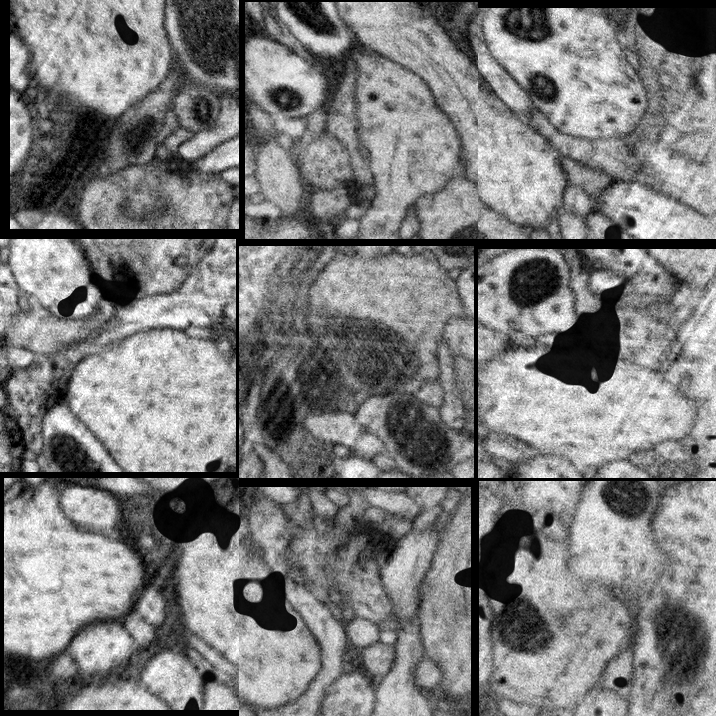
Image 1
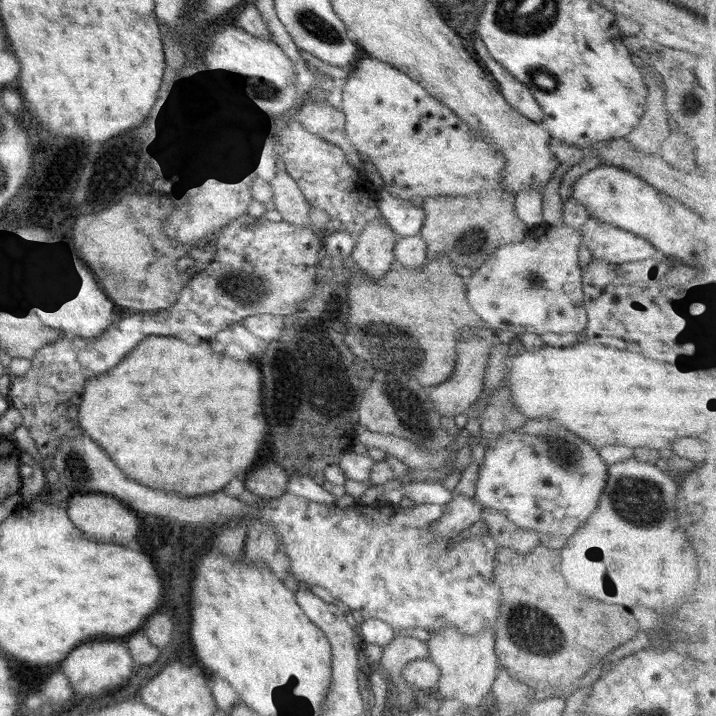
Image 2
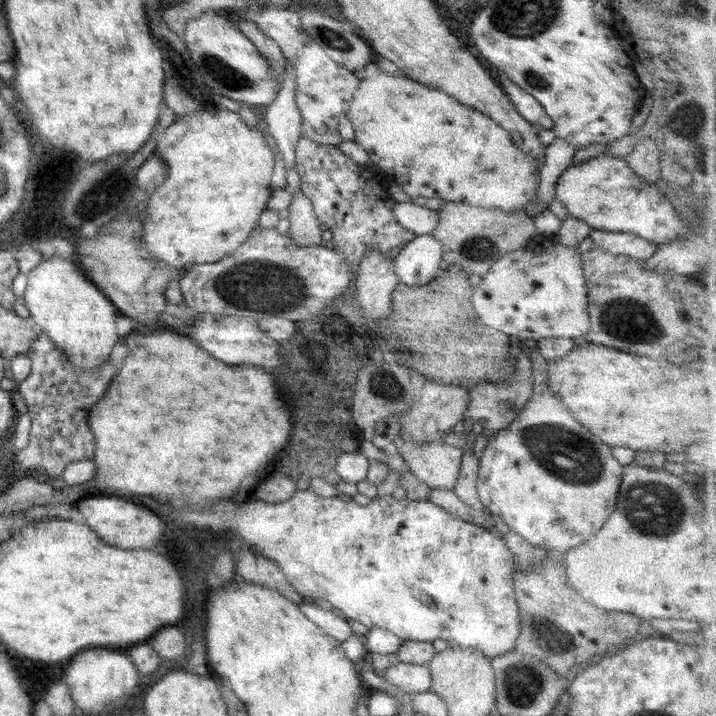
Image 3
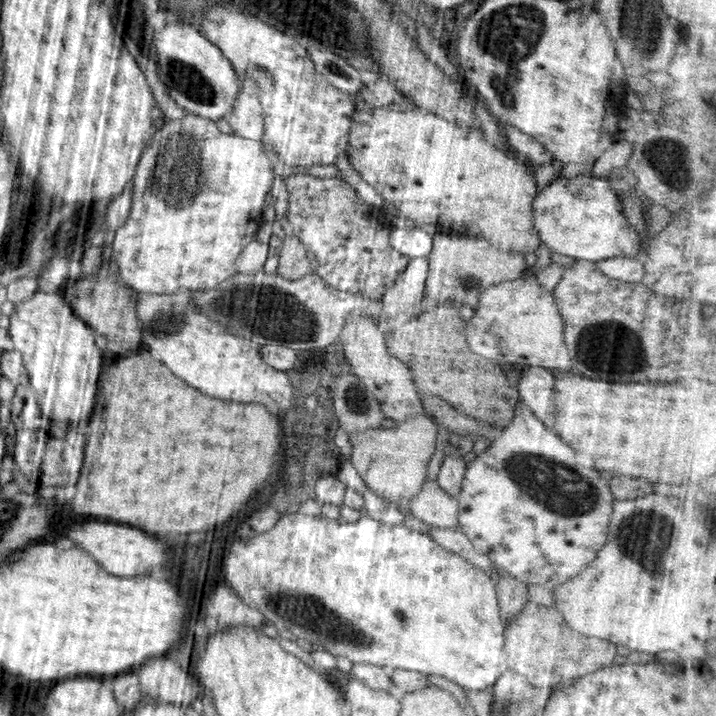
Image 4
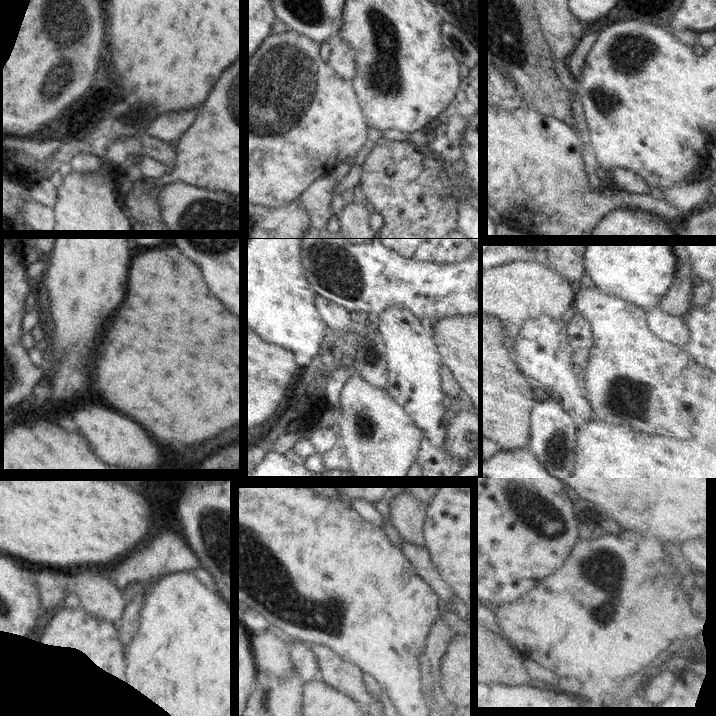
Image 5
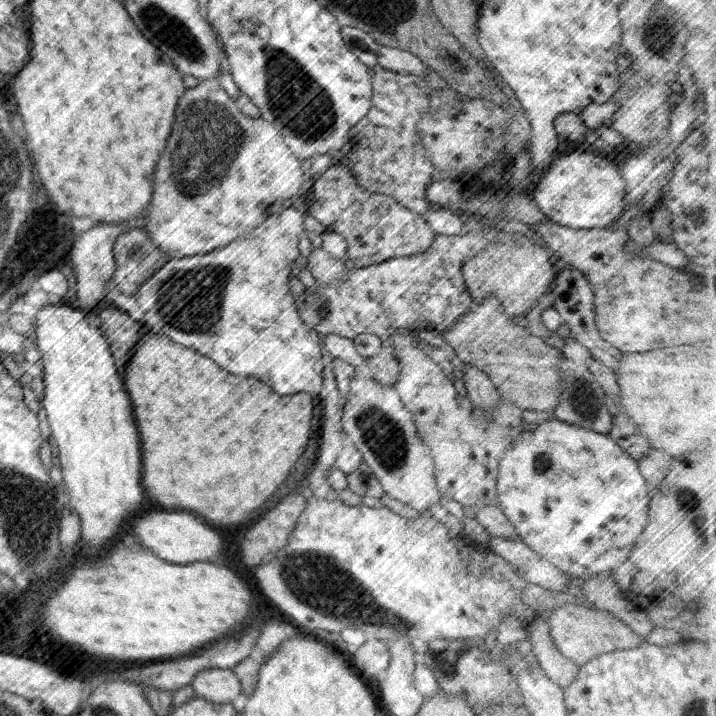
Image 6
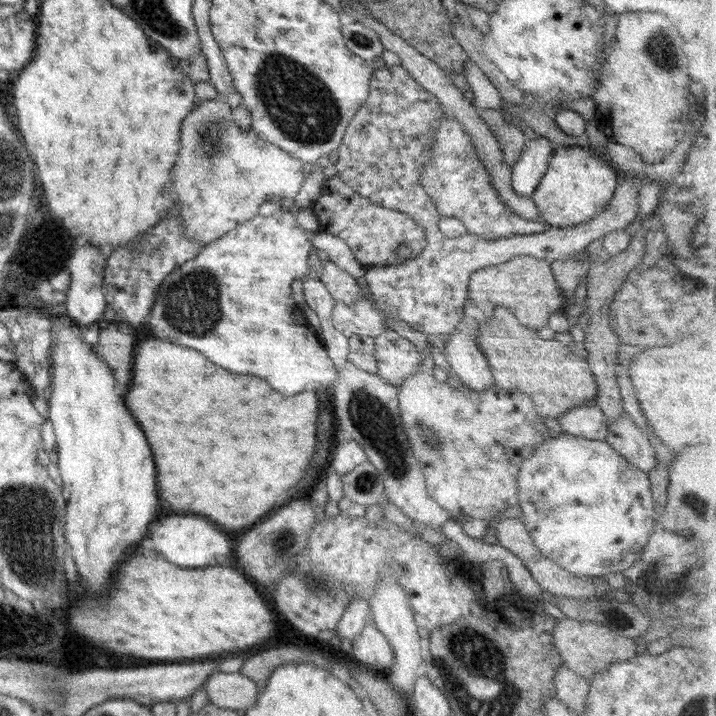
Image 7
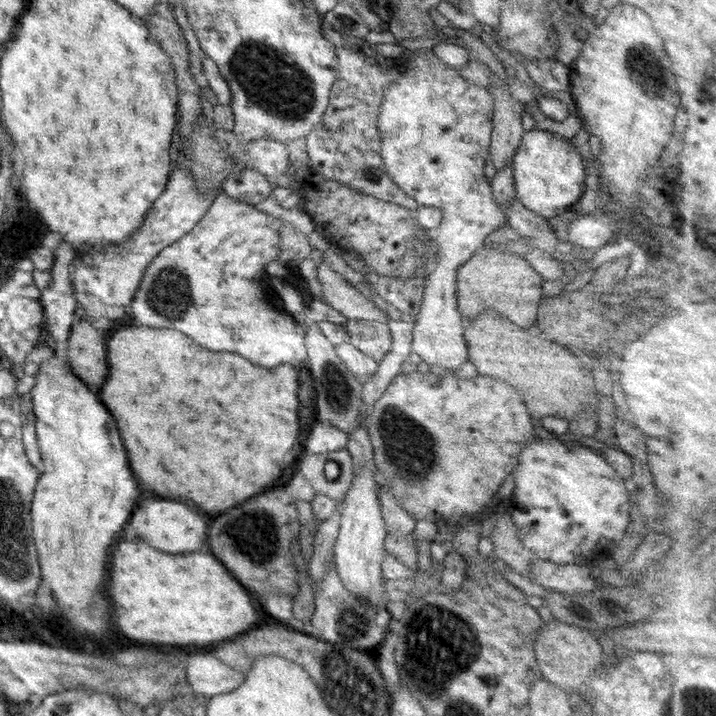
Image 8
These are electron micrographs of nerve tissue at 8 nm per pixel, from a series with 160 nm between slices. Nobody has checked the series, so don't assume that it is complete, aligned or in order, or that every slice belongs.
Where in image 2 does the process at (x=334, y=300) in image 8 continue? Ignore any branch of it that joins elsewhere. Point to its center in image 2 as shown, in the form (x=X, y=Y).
(x=289, y=200)

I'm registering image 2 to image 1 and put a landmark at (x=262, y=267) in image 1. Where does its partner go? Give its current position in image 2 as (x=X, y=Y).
(x=266, y=260)

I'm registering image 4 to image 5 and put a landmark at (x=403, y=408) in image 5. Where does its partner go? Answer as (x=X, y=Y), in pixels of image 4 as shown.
(x=398, y=434)

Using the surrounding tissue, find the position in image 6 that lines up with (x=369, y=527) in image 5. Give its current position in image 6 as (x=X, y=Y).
(x=434, y=517)

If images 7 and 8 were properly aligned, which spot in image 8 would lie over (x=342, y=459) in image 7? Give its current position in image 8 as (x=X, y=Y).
(x=314, y=443)

